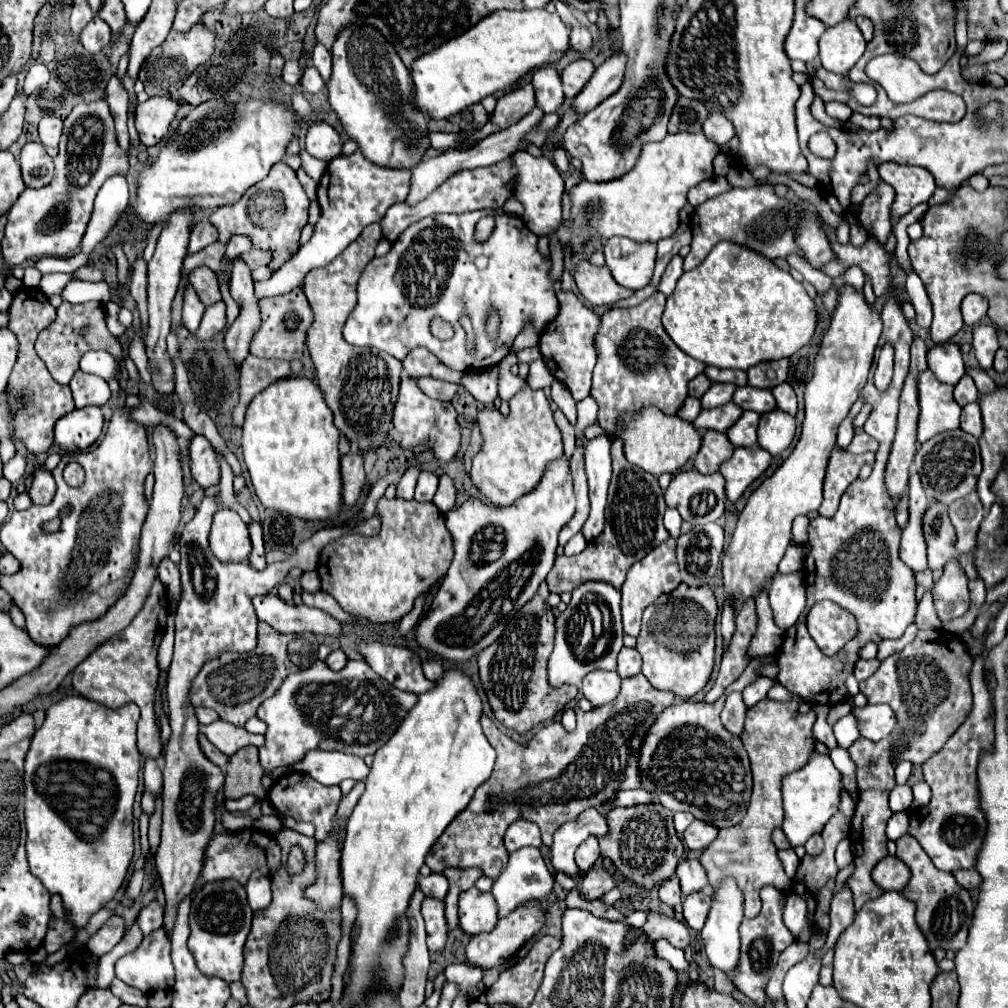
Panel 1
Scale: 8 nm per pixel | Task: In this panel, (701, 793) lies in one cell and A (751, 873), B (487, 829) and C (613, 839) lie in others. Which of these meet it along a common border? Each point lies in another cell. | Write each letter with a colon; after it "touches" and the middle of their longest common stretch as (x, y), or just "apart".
A: touches (752, 784)
B: touches (642, 740)
C: touches (663, 806)

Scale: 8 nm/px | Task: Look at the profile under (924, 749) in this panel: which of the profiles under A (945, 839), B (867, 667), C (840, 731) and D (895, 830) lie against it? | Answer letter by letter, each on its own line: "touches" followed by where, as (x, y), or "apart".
A: touches (967, 715)
B: touches (872, 674)
C: touches (853, 743)
D: touches (885, 828)

